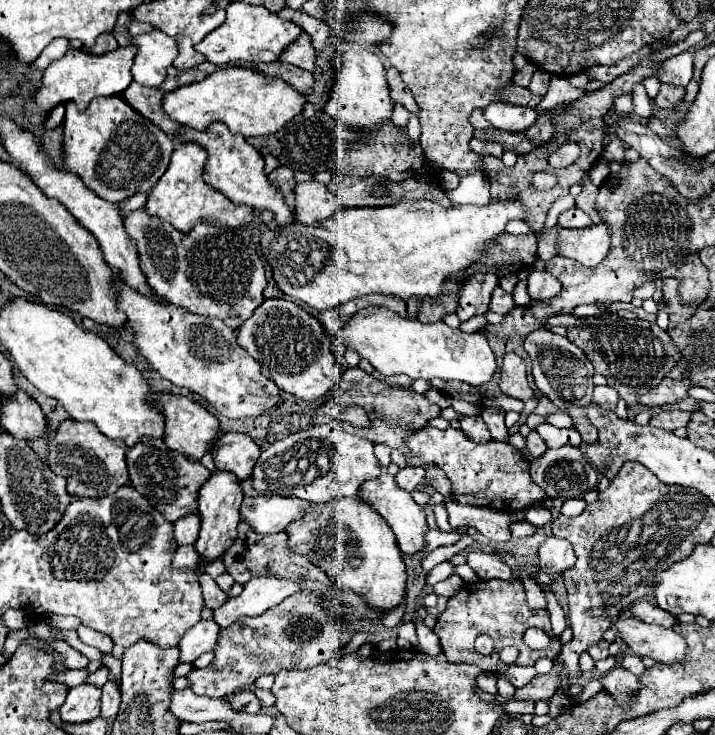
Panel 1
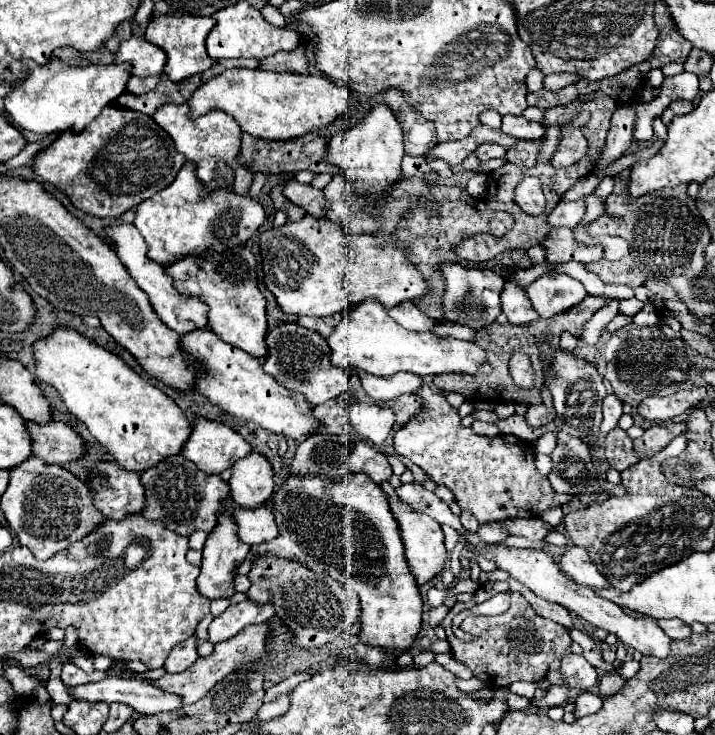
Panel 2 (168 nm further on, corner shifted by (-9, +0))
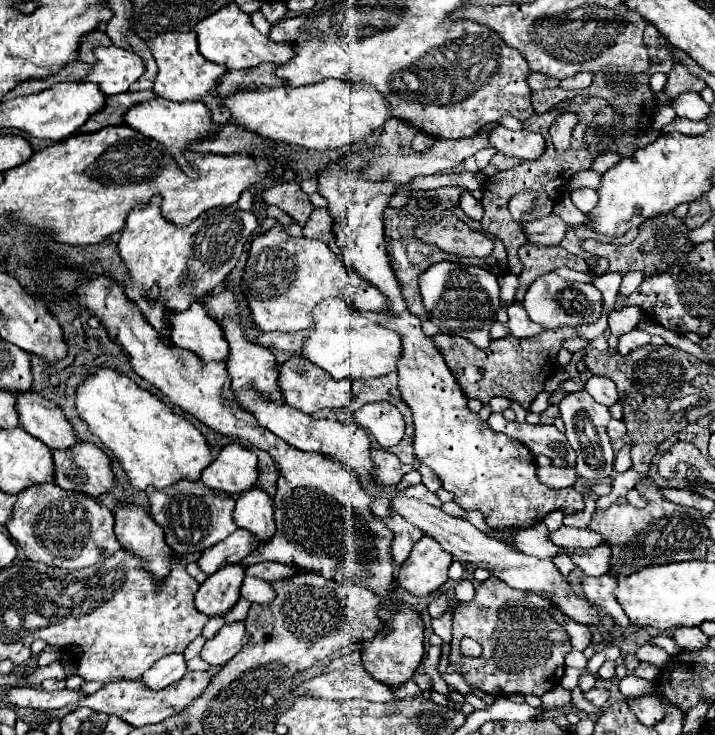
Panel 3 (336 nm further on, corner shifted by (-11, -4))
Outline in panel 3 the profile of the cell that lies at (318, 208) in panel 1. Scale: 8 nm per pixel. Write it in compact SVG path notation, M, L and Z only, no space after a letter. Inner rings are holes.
M281 183L267 189L263 193L263 201L269 205L277 205L285 213L289 213L301 227L307 223L311 211L315 209L297 183Z

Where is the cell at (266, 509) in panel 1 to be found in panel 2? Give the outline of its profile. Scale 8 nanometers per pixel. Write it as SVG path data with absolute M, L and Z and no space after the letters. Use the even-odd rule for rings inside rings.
M267 501L265 505L253 509L233 507L233 521L237 525L237 537L247 545L259 545L271 541L279 535L277 523L273 519L273 505Z

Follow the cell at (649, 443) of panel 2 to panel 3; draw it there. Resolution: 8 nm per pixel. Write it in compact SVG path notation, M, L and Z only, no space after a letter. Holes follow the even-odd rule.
M639 443L631 447L631 461L633 461L633 469L637 473L647 473L653 455L657 453L659 443Z

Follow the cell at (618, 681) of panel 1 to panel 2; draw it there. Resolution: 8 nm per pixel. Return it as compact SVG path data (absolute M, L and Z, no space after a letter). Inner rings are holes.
M605 673L599 679L599 683L597 683L597 693L601 697L609 697L609 695L617 693L623 685L625 685L625 679L621 675L617 675L617 673Z

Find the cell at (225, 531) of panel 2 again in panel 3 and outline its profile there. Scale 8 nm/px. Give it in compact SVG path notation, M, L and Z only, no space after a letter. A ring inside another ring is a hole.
M225 565L223 569L215 571L205 583L201 583L195 597L195 607L209 617L225 615L239 599L243 577L243 565Z

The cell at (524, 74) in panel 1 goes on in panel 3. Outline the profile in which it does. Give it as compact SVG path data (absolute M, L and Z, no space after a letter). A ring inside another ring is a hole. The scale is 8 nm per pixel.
M531 73L529 75L529 85L533 91L543 91L543 89L551 89L551 87L557 87L559 81L553 79L553 77L543 77L539 73Z

